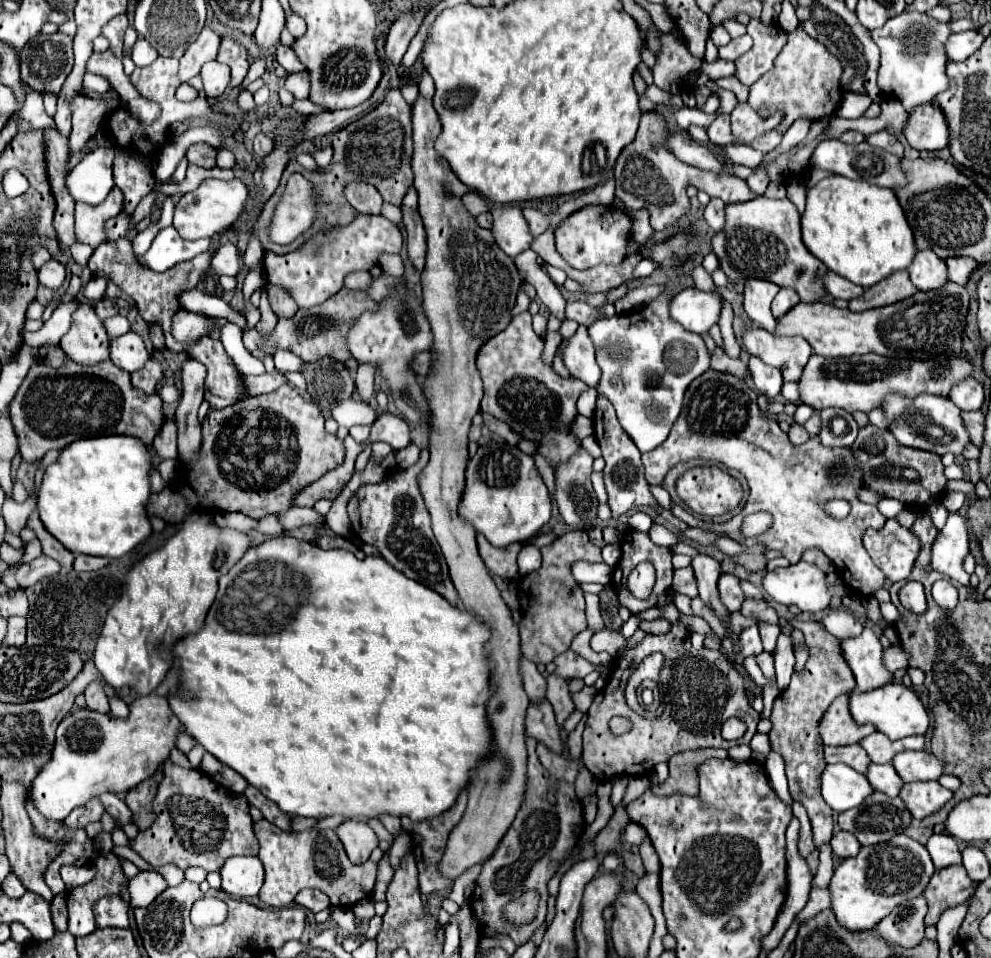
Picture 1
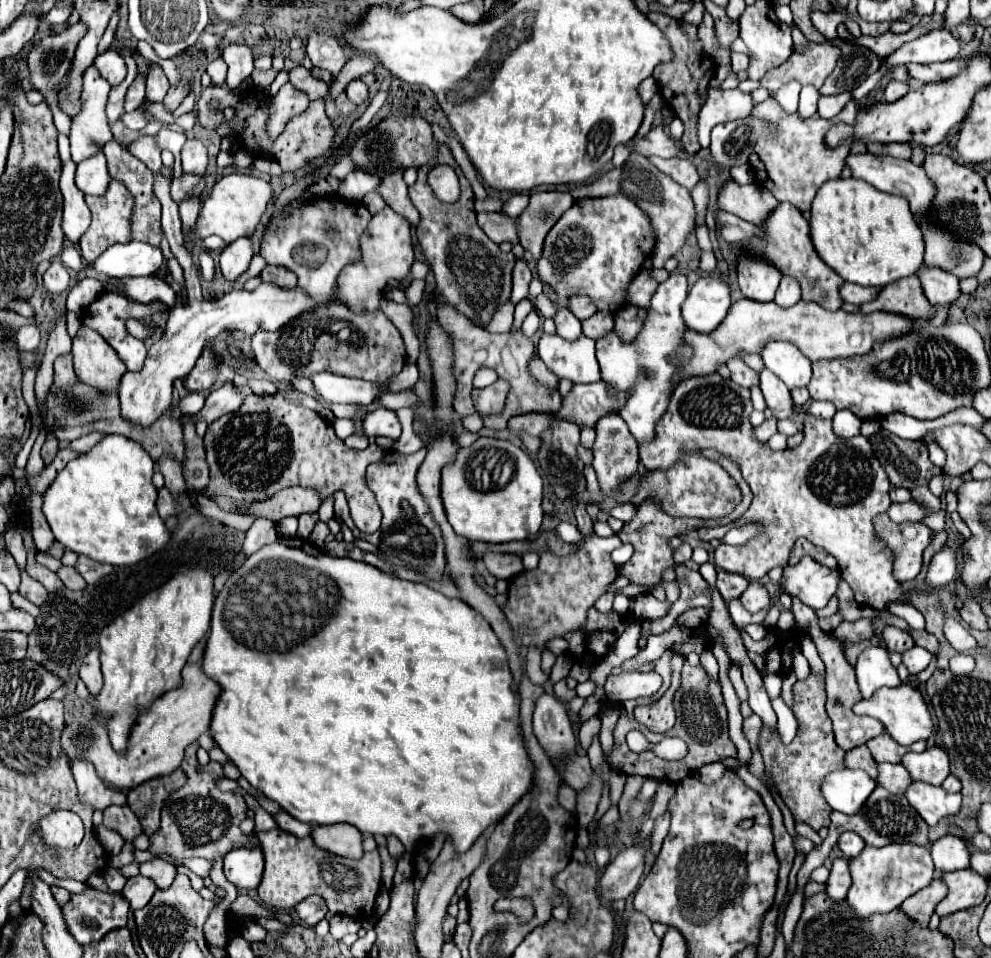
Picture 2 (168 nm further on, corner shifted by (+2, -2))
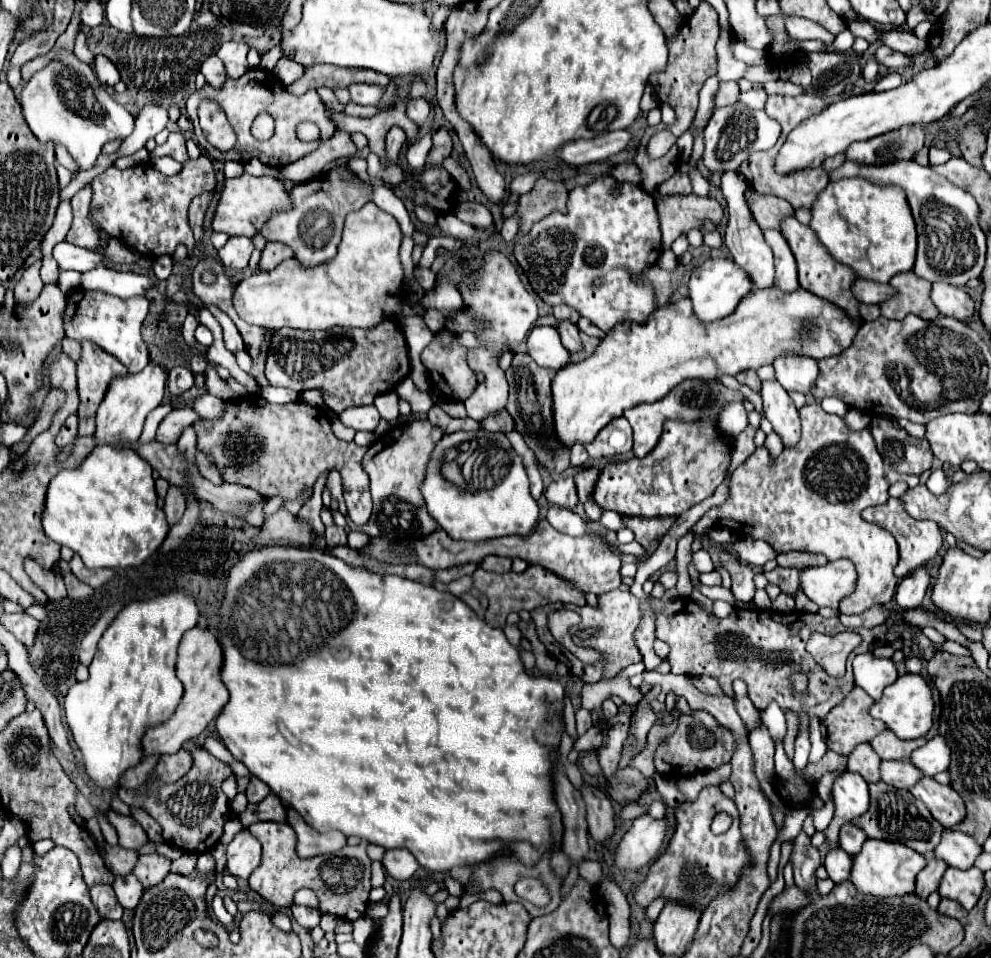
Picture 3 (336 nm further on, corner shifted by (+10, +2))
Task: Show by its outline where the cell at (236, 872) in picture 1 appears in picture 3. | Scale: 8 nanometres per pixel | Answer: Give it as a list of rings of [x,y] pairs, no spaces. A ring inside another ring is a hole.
[[[242,828],[228,844],[226,858],[226,870],[234,878],[248,878],[260,864],[260,842],[250,834],[248,828]]]

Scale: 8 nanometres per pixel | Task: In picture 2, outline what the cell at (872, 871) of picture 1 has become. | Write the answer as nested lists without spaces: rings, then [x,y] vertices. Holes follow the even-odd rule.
[[[888,844],[884,848],[866,846],[856,858],[848,860],[852,886],[848,890],[846,902],[858,918],[868,918],[872,914],[888,914],[900,904],[926,888],[934,878],[934,862],[930,848],[916,844]]]

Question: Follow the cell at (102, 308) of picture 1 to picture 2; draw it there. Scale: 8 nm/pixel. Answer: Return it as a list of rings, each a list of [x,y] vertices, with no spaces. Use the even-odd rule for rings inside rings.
[[[102,292],[102,294],[84,310],[82,322],[84,322],[86,326],[90,326],[92,330],[98,330],[98,332],[102,334],[102,338],[106,338],[106,342],[116,350],[116,354],[120,356],[120,360],[126,364],[126,368],[128,368],[130,372],[138,372],[138,370],[142,370],[144,360],[146,360],[146,346],[144,346],[142,340],[138,340],[138,338],[134,338],[134,336],[130,336],[130,334],[126,332],[124,322],[126,322],[128,318],[153,316],[167,309],[168,306],[160,301],[150,304],[138,304],[138,302],[132,302],[132,300],[128,300],[128,298],[120,296],[120,294],[116,294],[116,292]]]

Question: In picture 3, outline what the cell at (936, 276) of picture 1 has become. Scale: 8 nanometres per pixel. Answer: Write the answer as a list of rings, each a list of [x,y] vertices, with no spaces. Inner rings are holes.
[[[946,282],[932,284],[932,302],[940,314],[968,322],[974,314],[974,300],[962,288],[956,288]]]

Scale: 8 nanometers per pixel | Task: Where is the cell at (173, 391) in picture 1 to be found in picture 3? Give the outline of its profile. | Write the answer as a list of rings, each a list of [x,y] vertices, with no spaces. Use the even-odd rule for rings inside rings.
[[[206,394],[204,398],[200,396],[200,398],[194,400],[194,410],[196,410],[202,418],[218,420],[218,418],[222,416],[222,412],[224,412],[224,402],[218,400],[218,398],[214,398],[214,396],[210,396],[210,394]]]

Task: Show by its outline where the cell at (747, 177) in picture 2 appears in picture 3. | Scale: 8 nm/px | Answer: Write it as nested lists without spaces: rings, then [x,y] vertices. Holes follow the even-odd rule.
[[[724,172],[722,174],[722,194],[728,202],[728,226],[726,226],[726,238],[724,244],[728,246],[732,258],[736,264],[740,264],[752,278],[754,288],[770,288],[774,284],[774,258],[772,258],[772,250],[770,246],[764,242],[764,234],[760,230],[760,226],[756,224],[750,208],[744,202],[744,190],[746,190],[746,180],[740,172]],[[740,186],[740,188],[736,188]]]

